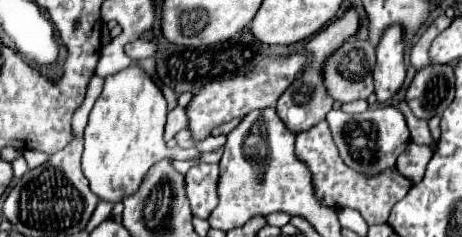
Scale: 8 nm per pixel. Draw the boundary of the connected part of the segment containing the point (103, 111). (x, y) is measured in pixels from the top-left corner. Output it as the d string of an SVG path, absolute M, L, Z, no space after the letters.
M129 65L127 69L111 75L105 79L103 93L95 101L95 107L89 115L89 123L85 127L85 151L83 151L83 173L89 179L91 191L107 203L119 203L123 197L133 195L151 165L163 158L175 160L196 159L201 152L195 148L189 149L170 149L163 139L163 125L165 125L165 115L167 115L167 101L161 95L159 87L141 71L137 65Z

